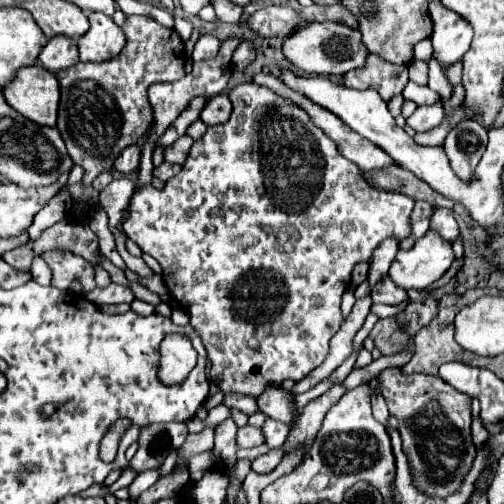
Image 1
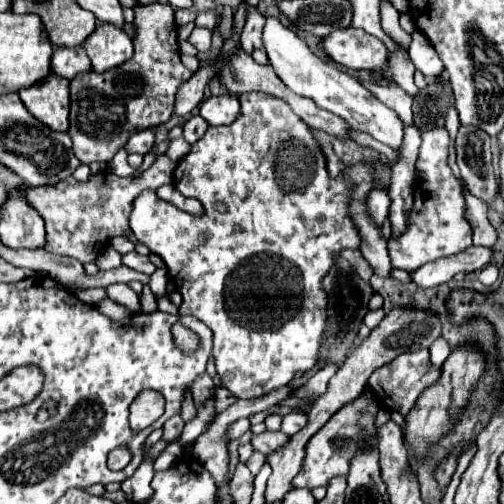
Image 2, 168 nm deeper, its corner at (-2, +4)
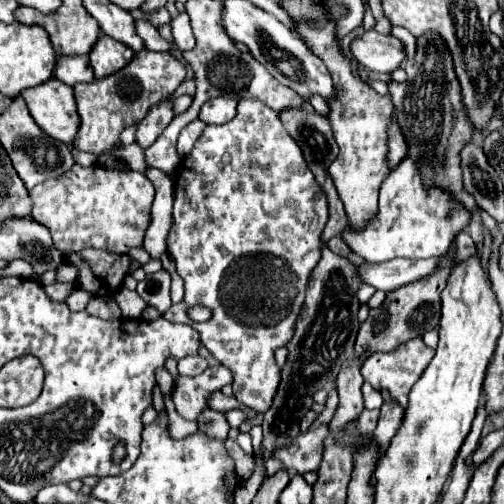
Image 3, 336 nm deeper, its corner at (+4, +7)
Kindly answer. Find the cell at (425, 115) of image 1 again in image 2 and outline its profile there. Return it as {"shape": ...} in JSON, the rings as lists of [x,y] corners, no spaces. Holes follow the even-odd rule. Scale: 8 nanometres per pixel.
{"shape":[[[445,129],[443,131],[423,131],[421,137],[423,137],[423,143],[421,143],[419,157],[415,163],[415,169],[421,173],[419,177],[421,181],[417,181],[415,193],[413,193],[413,209],[409,213],[407,229],[401,235],[391,237],[387,241],[391,265],[397,269],[405,269],[405,271],[413,271],[415,267],[421,267],[439,257],[461,253],[465,247],[473,243],[471,239],[473,229],[465,217],[467,207],[465,207],[463,189],[447,165],[449,133]]]}

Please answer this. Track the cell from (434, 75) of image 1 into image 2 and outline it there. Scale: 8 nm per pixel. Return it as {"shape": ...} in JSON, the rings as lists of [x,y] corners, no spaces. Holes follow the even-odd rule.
{"shape":[[[415,31],[411,35],[411,45],[407,51],[409,51],[411,61],[425,75],[427,81],[431,81],[433,77],[437,77],[443,71],[443,63],[439,59],[439,55],[435,53],[433,45],[427,41],[427,37],[423,33]]]}

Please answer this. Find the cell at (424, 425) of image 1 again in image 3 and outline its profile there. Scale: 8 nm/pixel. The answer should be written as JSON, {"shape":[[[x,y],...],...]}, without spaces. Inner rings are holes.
{"shape":[[[417,338],[417,340],[409,340],[409,342],[401,344],[397,350],[393,350],[389,354],[373,354],[369,360],[365,360],[361,374],[365,376],[365,382],[369,382],[375,390],[387,390],[399,406],[407,406],[409,390],[421,378],[425,366],[431,362],[433,356],[435,356],[435,350],[427,348],[423,344],[423,340]]]}

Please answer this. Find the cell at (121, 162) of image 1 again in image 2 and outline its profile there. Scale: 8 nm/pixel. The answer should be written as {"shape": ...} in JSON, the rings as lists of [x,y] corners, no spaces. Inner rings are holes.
{"shape":[[[149,127],[149,129],[137,131],[135,135],[131,135],[129,141],[127,141],[127,145],[125,145],[125,149],[129,153],[141,153],[141,155],[145,155],[145,153],[151,151],[153,143],[155,143],[155,129]]]}

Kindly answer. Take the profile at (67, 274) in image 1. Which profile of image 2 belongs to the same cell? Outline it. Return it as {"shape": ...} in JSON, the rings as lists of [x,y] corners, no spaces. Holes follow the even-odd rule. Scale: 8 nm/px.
{"shape":[[[161,155],[147,171],[143,171],[137,179],[117,177],[111,171],[91,173],[85,183],[77,181],[75,177],[67,177],[57,185],[35,187],[27,189],[25,199],[45,221],[47,227],[47,251],[55,255],[69,255],[79,259],[81,263],[95,261],[101,247],[105,247],[113,237],[129,237],[129,213],[133,209],[133,201],[143,191],[159,189],[165,183],[173,181],[175,161]]]}

